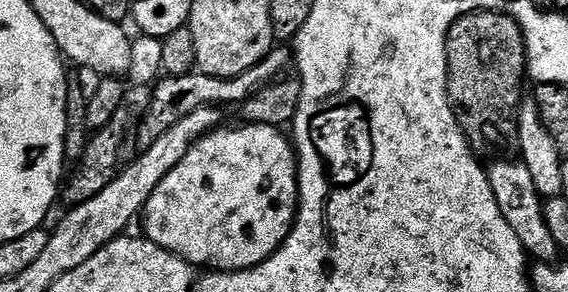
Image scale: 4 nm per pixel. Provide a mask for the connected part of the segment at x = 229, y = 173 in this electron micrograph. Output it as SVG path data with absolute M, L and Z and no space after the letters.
M238 125L233 127L232 130L227 130L228 128L212 130L204 138L199 139L192 150L187 153L185 160L181 160L181 164L177 164L177 168L173 168L173 172L169 172L169 176L165 176L165 180L161 180L161 184L152 192L151 199L145 207L146 237L161 248L173 252L179 258L184 258L186 262L190 262L196 268L207 266L203 268L210 268L215 272L230 272L260 266L265 259L277 253L279 247L283 245L283 241L289 236L291 226L295 222L295 213L299 211L299 164L288 135L286 138L283 135L286 133L282 129L273 126Z

